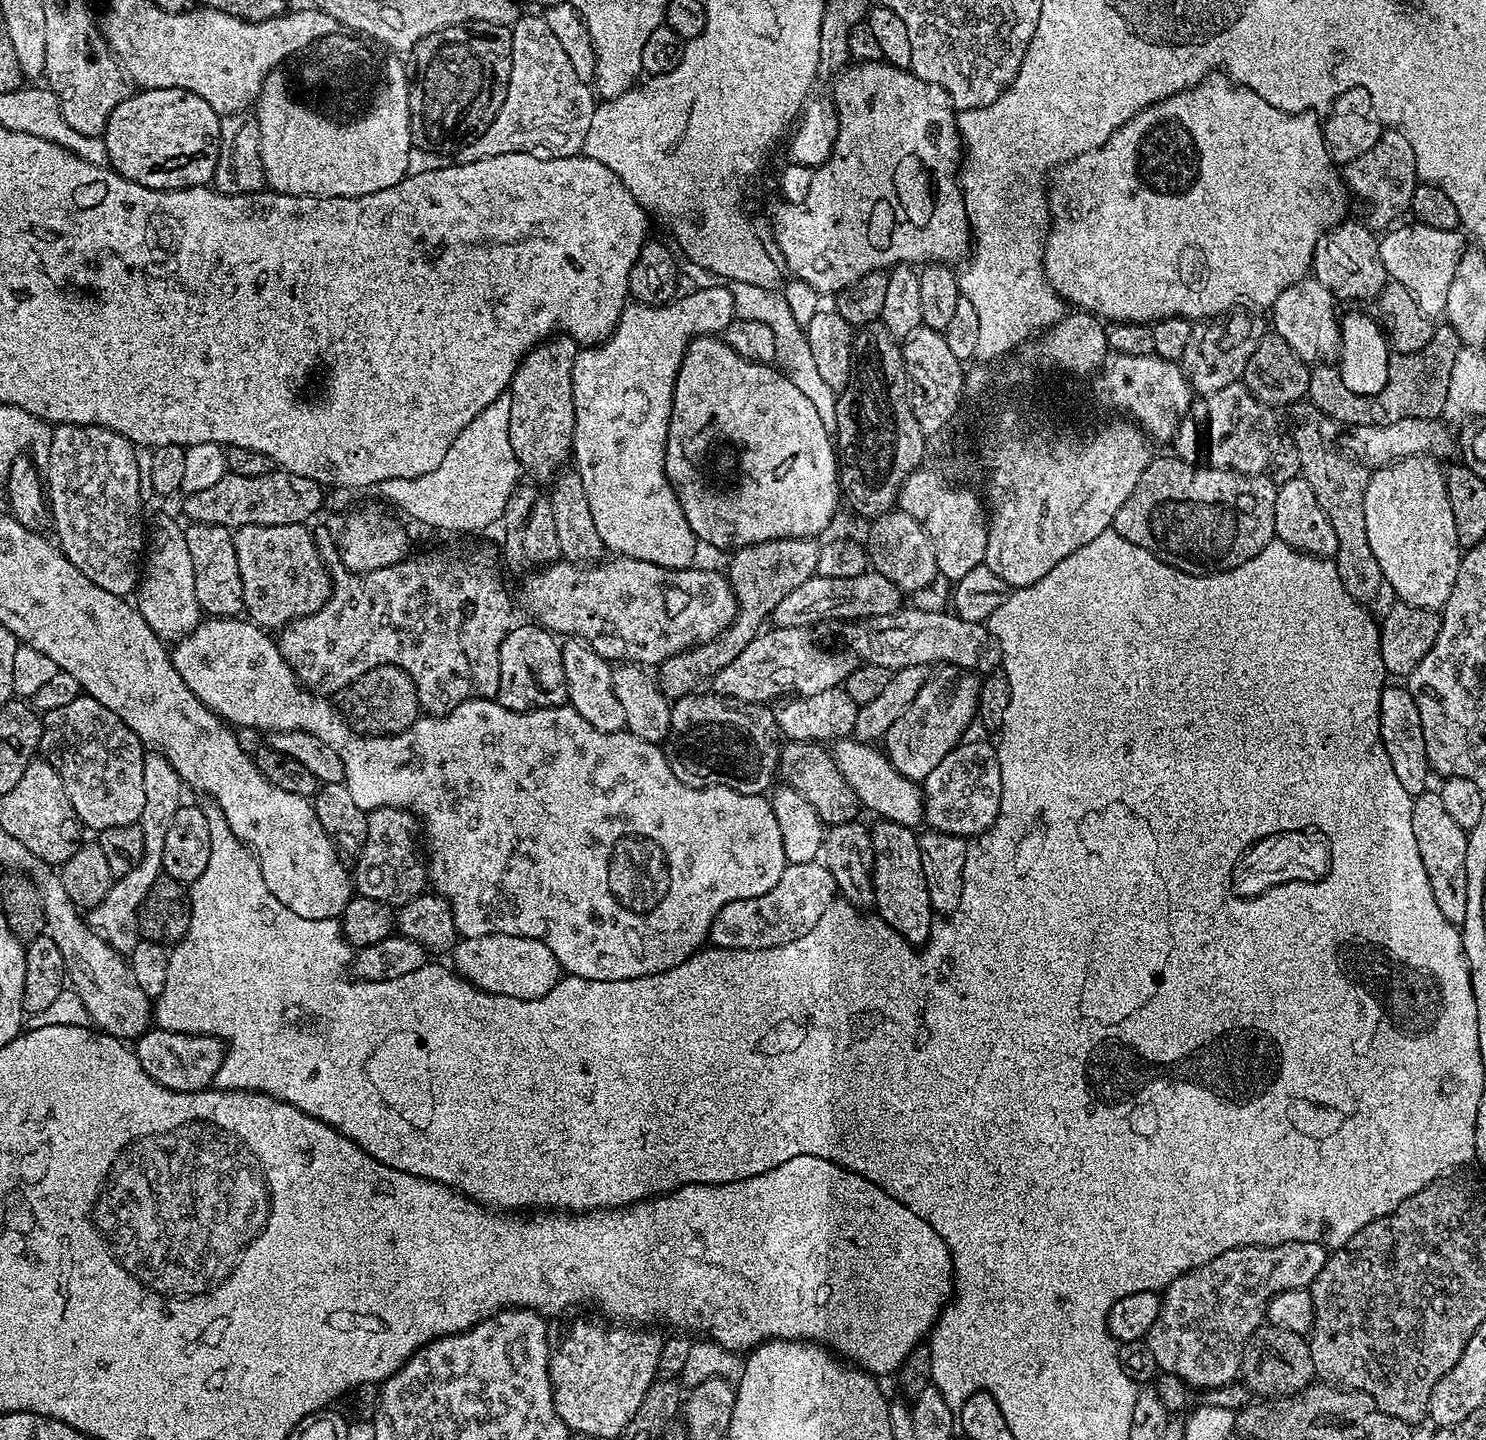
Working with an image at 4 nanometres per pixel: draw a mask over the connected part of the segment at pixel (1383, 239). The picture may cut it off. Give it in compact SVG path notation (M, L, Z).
M1415 222L1403 224L1379 237L1382 264L1395 283L1406 286L1406 290L1414 294L1418 306L1427 316L1439 317L1446 306L1446 290L1450 290L1450 282L1454 282L1454 270L1458 270L1458 262L1466 251L1463 231L1434 230L1434 226Z

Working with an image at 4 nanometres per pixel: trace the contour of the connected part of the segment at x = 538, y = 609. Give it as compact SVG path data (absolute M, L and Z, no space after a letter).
M608 558L602 566L573 566L560 562L539 569L538 574L533 576L536 577L529 582L528 592L524 596L524 608L532 615L529 617L553 634L575 633L609 662L659 666L674 654L718 638L718 634L732 625L732 619L736 616L736 595L732 593L732 583L727 575L723 571L711 572L699 566L653 568L650 562Z

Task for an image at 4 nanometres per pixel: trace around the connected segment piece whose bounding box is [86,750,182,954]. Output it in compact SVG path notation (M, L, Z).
M152 750L145 755L144 765L142 766L142 787L146 793L146 806L142 806L142 814L138 821L142 830L142 862L130 870L130 874L113 879L110 894L94 906L87 913L86 919L89 928L97 932L100 937L111 948L115 948L121 954L131 953L136 941L141 939L140 927L138 926L138 914L150 886L159 880L164 867L164 851L166 850L166 833L170 830L170 822L174 822L174 814L182 806L180 800L180 788L182 781L180 775L170 766L166 757L159 752Z

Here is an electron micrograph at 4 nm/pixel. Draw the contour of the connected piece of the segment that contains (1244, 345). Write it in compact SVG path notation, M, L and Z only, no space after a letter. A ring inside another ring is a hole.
M1236 310L1227 318L1204 322L1193 327L1190 343L1186 346L1186 354L1182 354L1178 363L1184 369L1184 377L1197 397L1218 394L1218 390L1243 381L1246 366L1254 350L1258 350L1258 342L1262 342L1266 331L1265 317L1263 320L1260 316L1263 315L1253 314L1248 310Z

